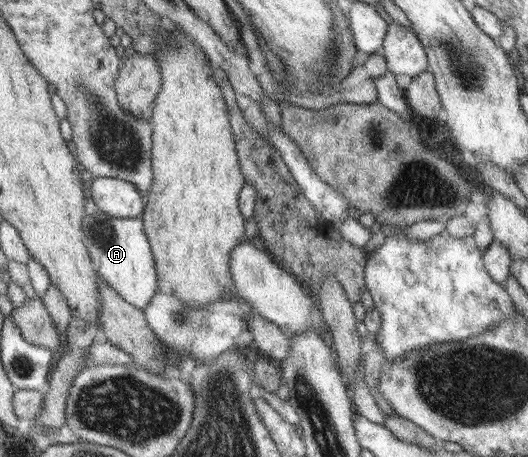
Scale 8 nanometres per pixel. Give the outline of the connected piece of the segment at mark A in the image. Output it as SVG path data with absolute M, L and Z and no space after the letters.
M97 211L84 219L84 232L86 244L99 277L115 292L138 309L143 311L152 299L157 295L157 273L155 262L147 242L144 226L139 219L123 219L109 216L104 212Z

